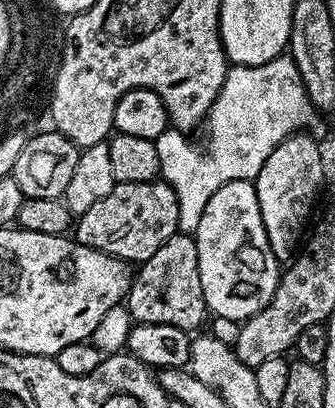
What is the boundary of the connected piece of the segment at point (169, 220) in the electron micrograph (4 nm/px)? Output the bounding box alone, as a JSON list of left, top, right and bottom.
[74,183,180,265]

